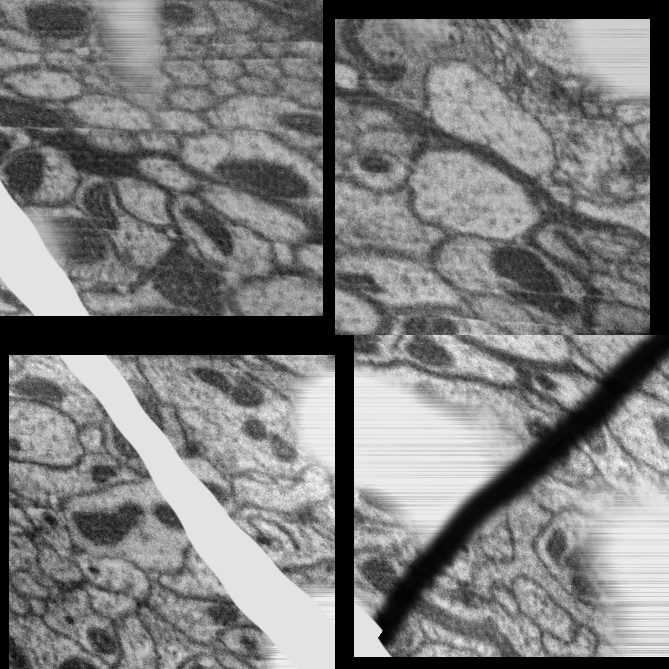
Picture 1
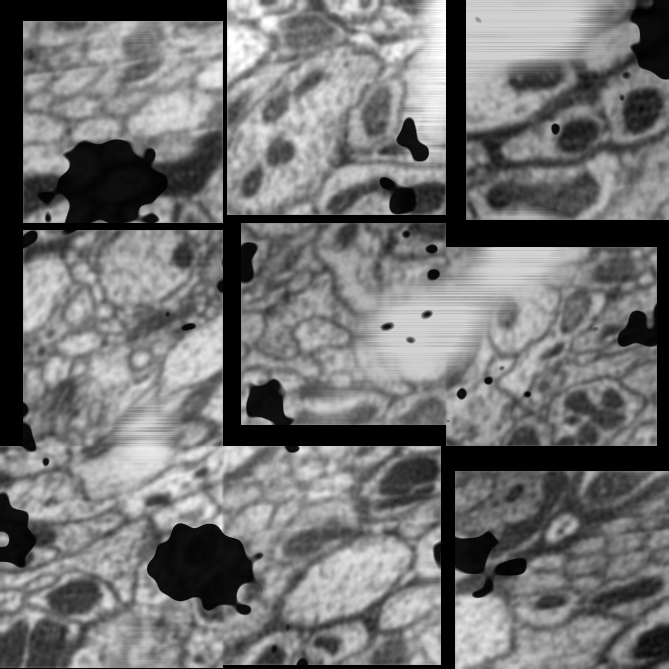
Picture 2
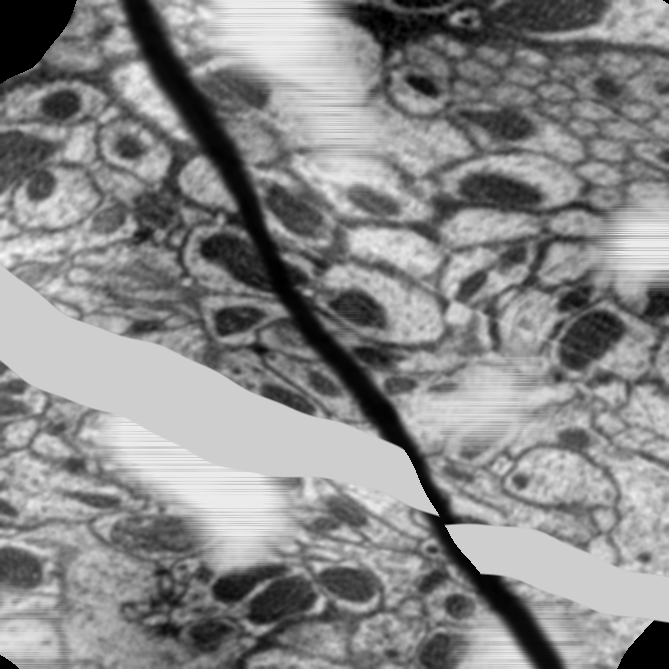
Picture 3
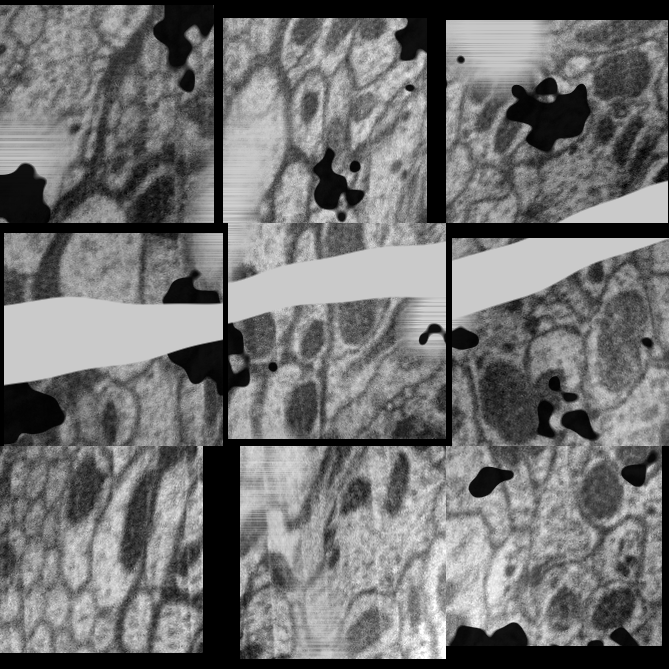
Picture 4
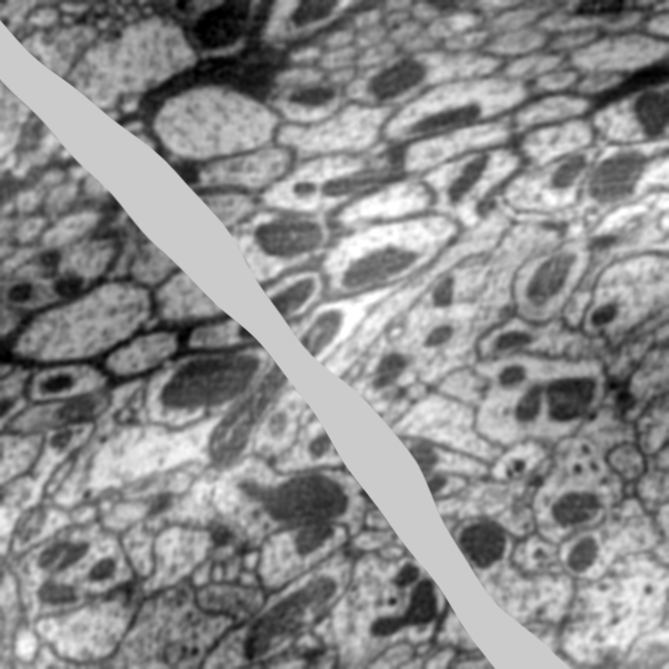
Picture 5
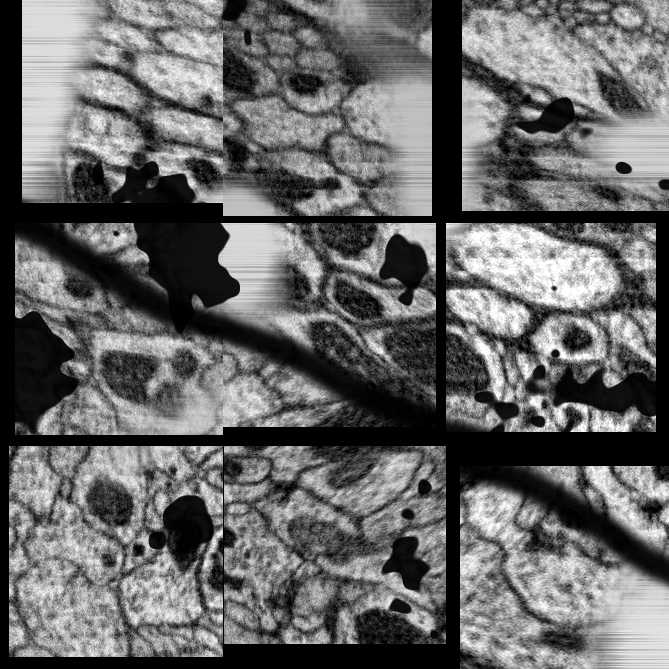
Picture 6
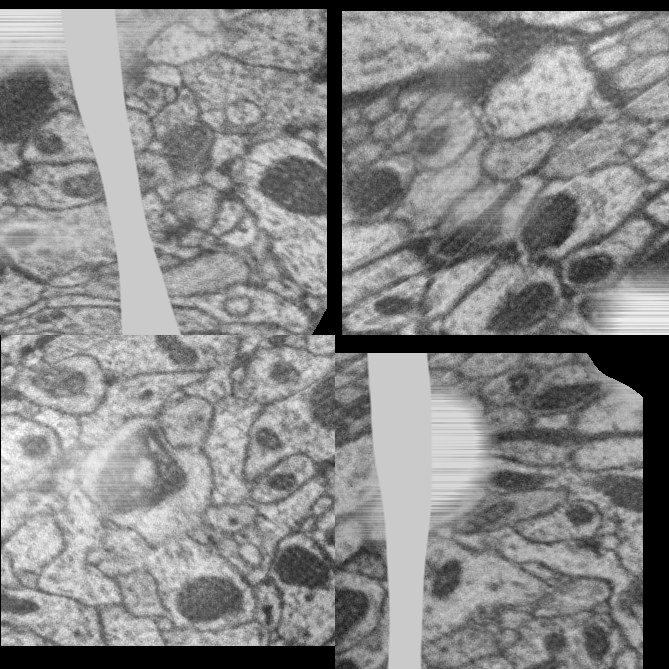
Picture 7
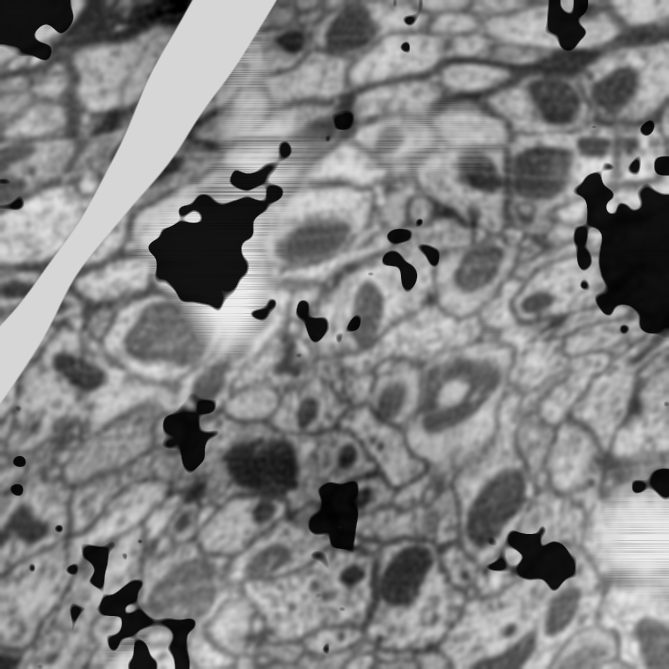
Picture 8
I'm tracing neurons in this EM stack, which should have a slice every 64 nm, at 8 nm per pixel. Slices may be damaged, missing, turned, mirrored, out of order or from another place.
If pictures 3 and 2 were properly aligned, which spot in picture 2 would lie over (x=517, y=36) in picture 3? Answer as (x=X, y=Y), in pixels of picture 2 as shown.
(x=606, y=516)

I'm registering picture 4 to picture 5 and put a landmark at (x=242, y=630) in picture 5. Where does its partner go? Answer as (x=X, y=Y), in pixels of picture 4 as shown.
(x=611, y=296)

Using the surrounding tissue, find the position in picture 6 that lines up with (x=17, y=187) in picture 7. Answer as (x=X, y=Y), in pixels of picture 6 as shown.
(x=264, y=496)

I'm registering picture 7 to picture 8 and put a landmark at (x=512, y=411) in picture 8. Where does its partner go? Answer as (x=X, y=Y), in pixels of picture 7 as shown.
(x=134, y=551)

